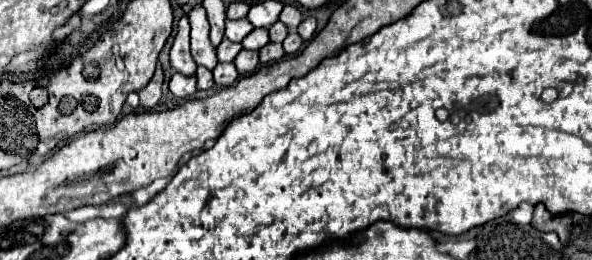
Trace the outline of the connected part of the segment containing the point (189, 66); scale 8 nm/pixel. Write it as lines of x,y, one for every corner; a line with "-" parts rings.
181,17
177,23
177,35
171,47
171,67
183,75
195,75
197,63
193,63
193,57
189,53
189,21
187,17

